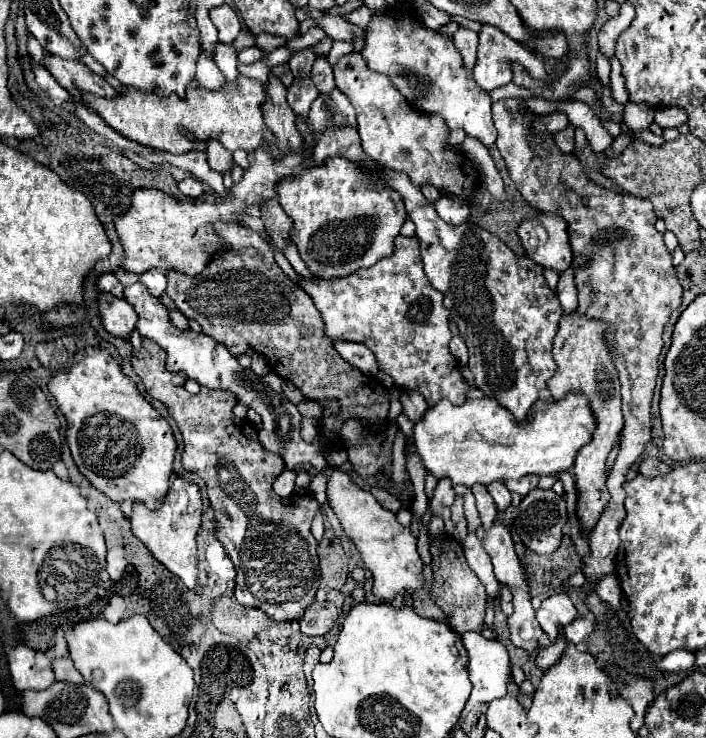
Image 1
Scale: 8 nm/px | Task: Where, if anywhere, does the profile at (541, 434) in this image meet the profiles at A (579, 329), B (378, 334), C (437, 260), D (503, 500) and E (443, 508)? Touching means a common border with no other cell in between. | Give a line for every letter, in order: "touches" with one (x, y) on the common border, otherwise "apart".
A: touches (592, 414)
B: touches (449, 401)
C: touches (510, 410)
D: touches (495, 481)
E: touches (448, 478)

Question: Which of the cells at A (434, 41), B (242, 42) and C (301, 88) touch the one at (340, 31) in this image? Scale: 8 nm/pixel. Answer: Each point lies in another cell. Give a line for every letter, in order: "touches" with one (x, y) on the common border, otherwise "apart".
A: touches (364, 40)
B: apart
C: apart

